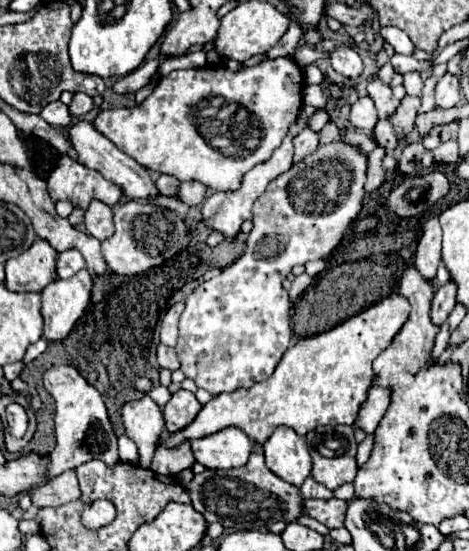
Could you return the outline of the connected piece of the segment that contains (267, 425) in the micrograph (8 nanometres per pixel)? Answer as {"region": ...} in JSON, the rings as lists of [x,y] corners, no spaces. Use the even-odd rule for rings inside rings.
{"region":[[[402,294],[372,304],[368,310],[348,318],[328,332],[300,338],[290,346],[272,372],[270,378],[258,382],[250,390],[236,390],[230,394],[214,396],[184,430],[160,438],[160,444],[176,448],[184,440],[204,438],[226,426],[236,426],[248,434],[250,440],[264,444],[278,426],[292,428],[298,436],[312,432],[316,426],[352,426],[358,418],[360,406],[368,398],[376,372],[372,362],[392,344],[394,336],[402,330],[410,314],[410,302]]]}

